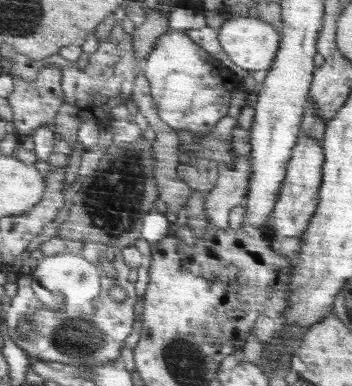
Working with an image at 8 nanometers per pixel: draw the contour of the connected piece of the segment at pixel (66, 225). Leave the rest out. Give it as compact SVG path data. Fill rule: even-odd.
M144 134L135 143L119 148L108 148L108 152L101 157L97 170L89 177L81 180L79 191L73 192L73 205L69 211L69 218L58 229L59 238L82 243L100 242L111 248L117 247L123 250L140 242L141 227L147 213L157 211L159 191L153 178L153 165L155 165L151 144L145 141Z

